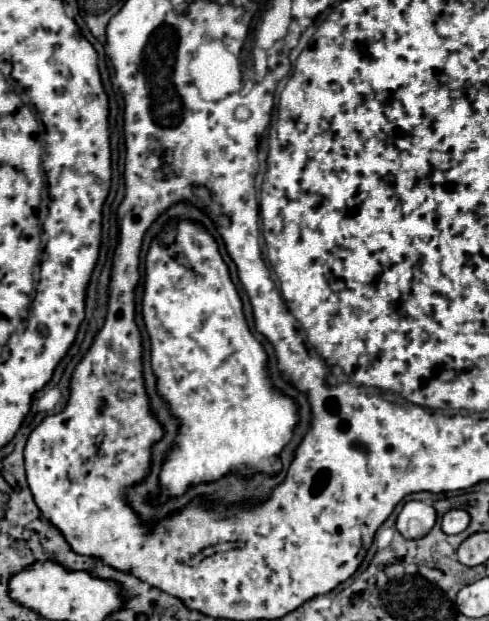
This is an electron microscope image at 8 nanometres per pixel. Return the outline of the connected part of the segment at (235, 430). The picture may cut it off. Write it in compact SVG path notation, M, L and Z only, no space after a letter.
M179 222L177 226L173 226L171 230L171 246L161 246L159 242L153 242L149 252L147 252L147 260L145 260L145 294L143 294L143 320L145 320L145 326L147 326L147 332L151 336L151 364L153 364L153 370L155 370L155 376L157 376L157 390L159 394L169 402L173 414L181 420L181 430L179 430L179 436L177 436L177 448L169 452L167 456L167 462L163 464L161 468L161 474L159 474L159 482L161 482L161 494L159 494L159 500L157 502L163 502L167 496L181 496L185 492L187 486L191 484L197 484L197 482L209 482L209 480L217 480L225 474L229 474L231 470L237 470L237 472L243 472L243 474L253 474L253 472L269 472L269 474L275 474L281 470L281 464L279 464L279 458L277 454L281 452L281 448L291 440L291 434L293 434L293 426L297 424L297 408L295 404L289 400L289 398L281 398L269 376L267 376L267 370L265 370L265 364L267 364L267 354L261 346L261 342L249 332L249 326L245 322L245 316L243 316L243 310L241 310L241 298L229 278L229 268L227 264L223 262L221 258L221 252L217 248L217 242L213 240L211 234L207 234L201 226L195 226L195 224L189 224L189 222Z

